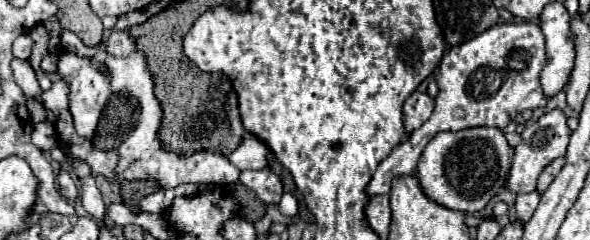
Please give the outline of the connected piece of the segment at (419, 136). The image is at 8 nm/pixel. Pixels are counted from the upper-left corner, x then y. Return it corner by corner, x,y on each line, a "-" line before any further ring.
507,22
497,24
477,38
453,46
441,60
437,72
439,94
431,118
415,132
409,134
393,152
377,166
371,182
367,184
367,196
389,194
391,178
413,174
417,162
437,132
463,130
475,126
505,128
523,110
543,108
549,98
543,94
539,74
545,66
545,40
543,32
533,22

